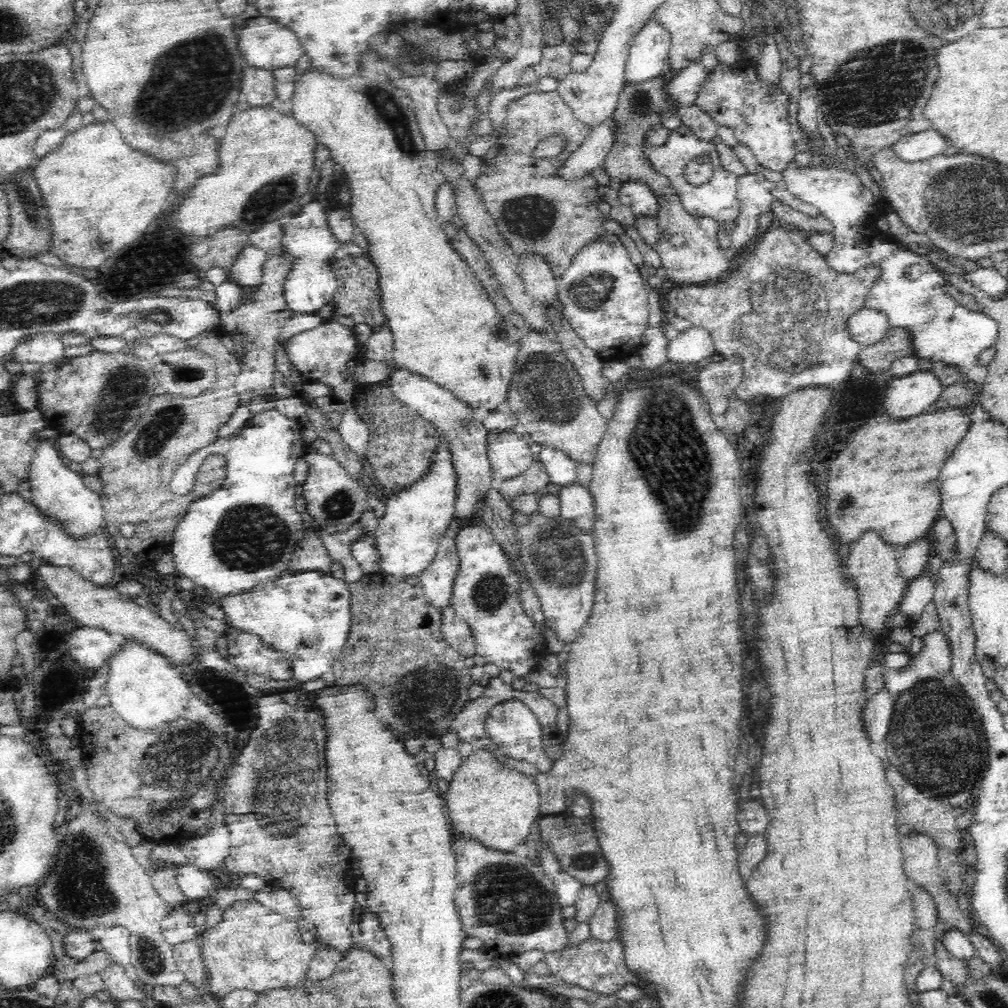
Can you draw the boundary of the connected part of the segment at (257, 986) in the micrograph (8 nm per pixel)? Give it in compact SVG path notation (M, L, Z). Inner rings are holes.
M254 898L232 903L230 908L224 910L224 920L214 928L207 928L202 938L198 938L208 969L209 993L221 999L230 990L249 990L260 994L260 992L276 988L292 988L302 982L307 977L309 962L312 960L317 945L316 941L304 943L302 933L303 929L297 922L270 910Z

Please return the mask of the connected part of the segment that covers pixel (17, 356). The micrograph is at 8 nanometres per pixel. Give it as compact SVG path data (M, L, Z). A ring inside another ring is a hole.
M38 333L25 336L16 348L13 348L12 354L14 359L22 364L36 362L43 365L64 357L64 349L61 336L56 333Z

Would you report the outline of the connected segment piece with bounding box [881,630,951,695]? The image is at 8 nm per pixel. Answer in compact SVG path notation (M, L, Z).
M941 630L922 638L924 646L916 654L916 662L903 670L894 670L884 666L882 676L885 688L893 695L910 688L920 681L950 677L950 645Z

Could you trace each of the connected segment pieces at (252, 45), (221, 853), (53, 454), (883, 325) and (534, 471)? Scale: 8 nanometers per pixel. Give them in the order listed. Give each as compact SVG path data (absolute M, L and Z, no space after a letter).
M258 16L248 19L246 28L237 33L238 49L247 67L274 71L278 68L295 67L304 54L302 44L286 26L276 23L273 19Z
M220 823L205 835L186 837L178 845L188 863L205 871L216 870L223 864L230 850L230 827Z
M50 437L40 438L36 450L33 450L32 460L28 465L27 482L31 488L31 502L36 508L60 522L66 522L68 534L74 538L88 538L90 534L96 534L98 530L105 529L104 507L101 496L93 492L84 484L82 476L74 470L70 470L62 458L56 439Z
M862 308L855 310L847 318L847 333L854 342L867 345L880 340L890 330L887 318L881 312Z
M534 457L533 461L525 468L523 473L507 481L499 481L502 495L510 504L512 497L522 493L538 493L546 490L549 484L549 476L544 463Z

